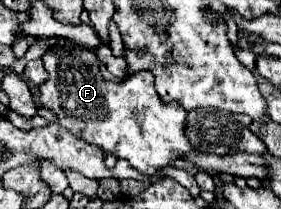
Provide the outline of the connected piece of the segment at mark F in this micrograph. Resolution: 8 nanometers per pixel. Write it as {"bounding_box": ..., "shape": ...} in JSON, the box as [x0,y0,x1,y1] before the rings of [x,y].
{"bounding_box":[39,40,193,176],"shape":[[[59,40],[41,56],[41,60],[49,74],[49,78],[43,84],[39,84],[41,106],[55,112],[57,124],[65,126],[71,134],[77,134],[77,138],[95,144],[117,158],[127,160],[135,170],[147,176],[153,176],[163,166],[169,166],[175,158],[181,158],[185,152],[193,150],[191,142],[183,132],[185,110],[177,102],[163,104],[159,100],[153,86],[153,74],[149,70],[141,70],[141,74],[131,74],[121,82],[105,80],[99,68],[99,58],[91,50],[77,46],[71,40]]]}

